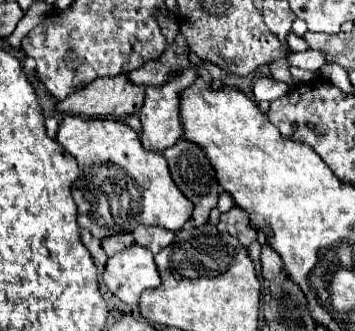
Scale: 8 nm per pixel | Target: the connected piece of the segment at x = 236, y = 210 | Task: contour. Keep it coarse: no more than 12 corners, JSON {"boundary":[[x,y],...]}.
{"boundary":[[234,205],[220,215],[218,229],[236,235],[248,247],[256,231],[248,213]]}

